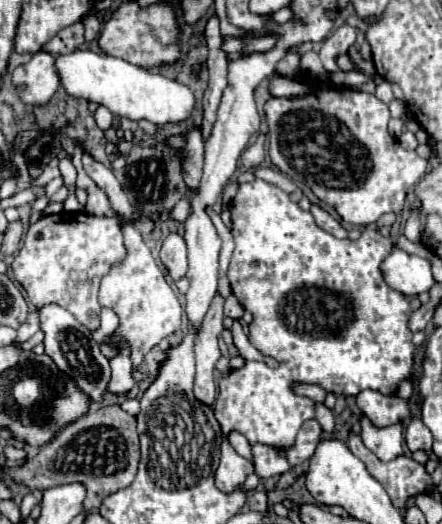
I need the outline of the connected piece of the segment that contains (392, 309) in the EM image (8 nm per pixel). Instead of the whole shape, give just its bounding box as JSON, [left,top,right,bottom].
[215,180,415,492]

